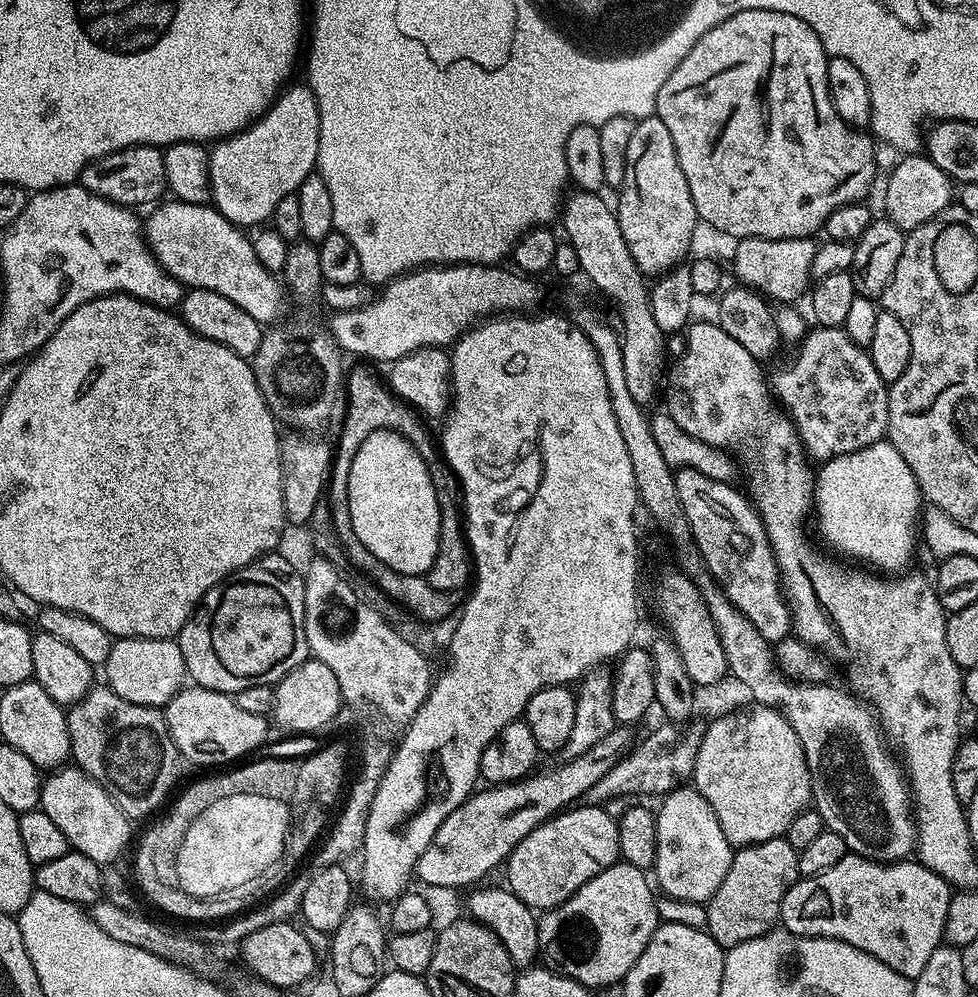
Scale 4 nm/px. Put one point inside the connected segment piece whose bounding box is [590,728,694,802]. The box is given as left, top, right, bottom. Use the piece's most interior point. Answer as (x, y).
(652, 769)

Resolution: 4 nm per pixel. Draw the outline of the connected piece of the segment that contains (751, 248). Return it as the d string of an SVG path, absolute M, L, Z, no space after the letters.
M745 236L737 242L731 267L736 268L736 276L741 285L760 293L769 301L796 302L800 295L807 293L813 279L812 263L818 244L815 239L803 236L789 240L767 240L757 236Z

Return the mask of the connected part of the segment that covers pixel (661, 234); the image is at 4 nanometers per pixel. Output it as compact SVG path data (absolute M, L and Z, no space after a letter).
M655 114L636 120L636 129L634 134L630 134L630 147L626 150L626 178L618 189L618 196L620 201L614 204L618 226L641 272L663 274L683 261L683 256L689 255L691 234L698 221L694 198L690 198L690 186L686 186L686 174L682 174L682 166L678 166L674 138L670 138L666 122L659 120Z

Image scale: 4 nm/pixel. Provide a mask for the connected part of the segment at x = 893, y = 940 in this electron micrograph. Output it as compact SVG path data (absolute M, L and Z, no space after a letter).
M849 854L830 870L817 876L805 876L791 884L788 893L780 901L780 920L787 931L796 936L821 936L841 940L890 966L907 980L914 981L925 969L936 947L944 940L946 906L953 889L925 864L909 858L890 864L867 860L865 856Z

